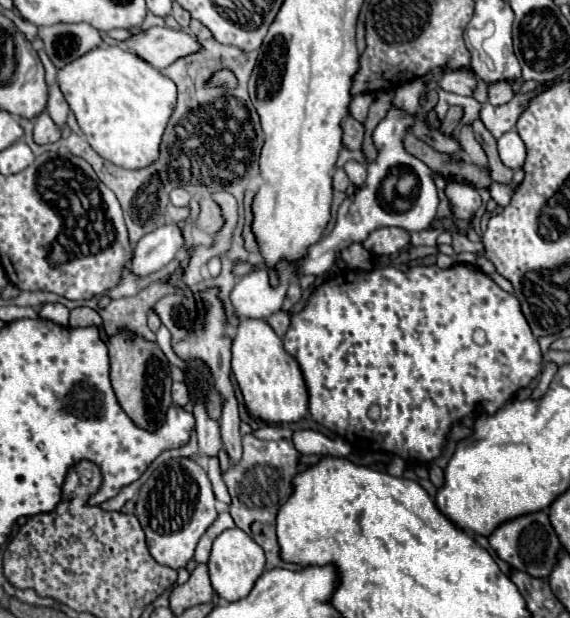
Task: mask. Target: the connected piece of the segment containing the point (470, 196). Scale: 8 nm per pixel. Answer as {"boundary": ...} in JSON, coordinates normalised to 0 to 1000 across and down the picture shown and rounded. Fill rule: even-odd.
{"boundary":[[[788,290],[781,312],[805,354],[823,354],[844,335],[840,312],[833,309],[833,303],[826,303],[819,296],[802,296],[802,293]]]}

